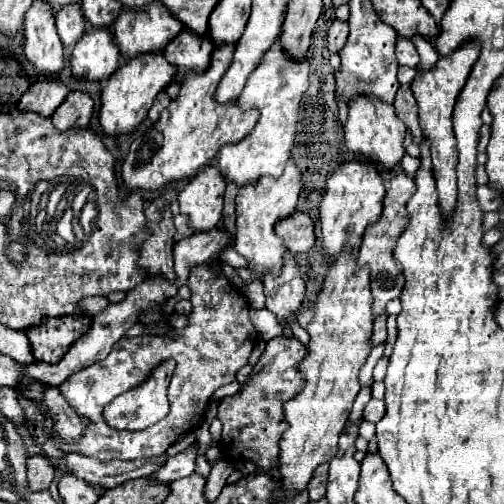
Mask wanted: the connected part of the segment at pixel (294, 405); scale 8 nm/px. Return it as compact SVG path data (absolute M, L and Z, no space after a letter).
M344 254L336 266L328 268L322 292L314 304L314 320L306 328L310 340L306 344L306 356L298 364L306 384L294 398L284 402L288 430L280 440L280 478L278 488L272 492L276 494L276 500L292 498L306 490L316 466L330 462L336 456L338 438L352 410L352 402L360 392L358 370L370 354L372 320L368 270L356 266L356 254L352 254L352 258Z

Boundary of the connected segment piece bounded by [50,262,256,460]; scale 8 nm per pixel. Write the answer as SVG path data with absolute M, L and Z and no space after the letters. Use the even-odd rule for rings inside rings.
M206 262L192 268L187 285L192 290L190 302L192 312L188 314L188 326L170 330L166 336L134 336L122 338L114 344L112 352L102 360L78 374L72 374L68 380L60 384L60 392L64 400L72 406L82 420L86 420L84 432L78 440L68 442L60 436L50 436L50 440L62 448L64 452L78 452L96 460L136 460L136 458L152 458L162 456L170 444L174 444L184 432L192 430L204 418L206 404L216 388L230 384L236 380L236 372L248 364L250 352L254 348L256 330L248 318L246 298L236 288L232 288L223 274L210 271L213 262ZM166 360L174 360L174 376L168 388L170 412L162 422L156 422L144 430L128 432L114 430L106 424L102 410L112 398L144 384L152 370Z

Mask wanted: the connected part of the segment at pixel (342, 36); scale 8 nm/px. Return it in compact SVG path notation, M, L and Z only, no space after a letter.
M334 20L332 26L328 28L328 50L332 52L340 52L346 44L346 38L348 38L348 22L342 22L342 20Z

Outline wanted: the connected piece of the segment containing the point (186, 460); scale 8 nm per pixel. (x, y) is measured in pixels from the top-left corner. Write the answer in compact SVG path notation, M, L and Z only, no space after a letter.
M196 444L186 448L184 452L172 456L166 460L164 466L160 466L154 474L150 474L150 478L154 478L156 482L172 482L178 478L184 478L188 474L194 472L194 460L196 460Z

